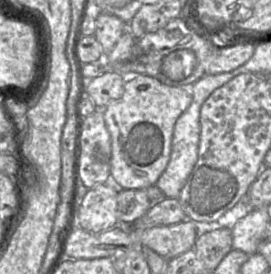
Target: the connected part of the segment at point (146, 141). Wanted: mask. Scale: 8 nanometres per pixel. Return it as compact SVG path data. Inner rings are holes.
M138 74L127 76L121 98L102 109L111 136L111 182L119 189L145 189L155 185L171 153L174 126L192 102L189 87L169 86Z

